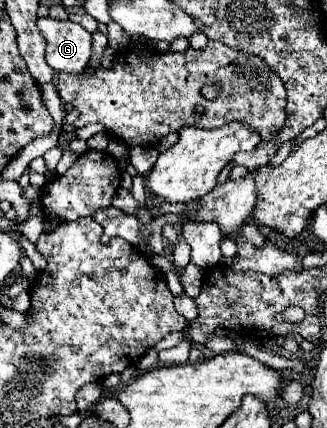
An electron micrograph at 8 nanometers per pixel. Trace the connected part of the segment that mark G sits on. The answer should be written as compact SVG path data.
M49 16L39 18L37 26L47 40L47 64L57 72L81 74L91 56L91 34L81 24L51 20Z

